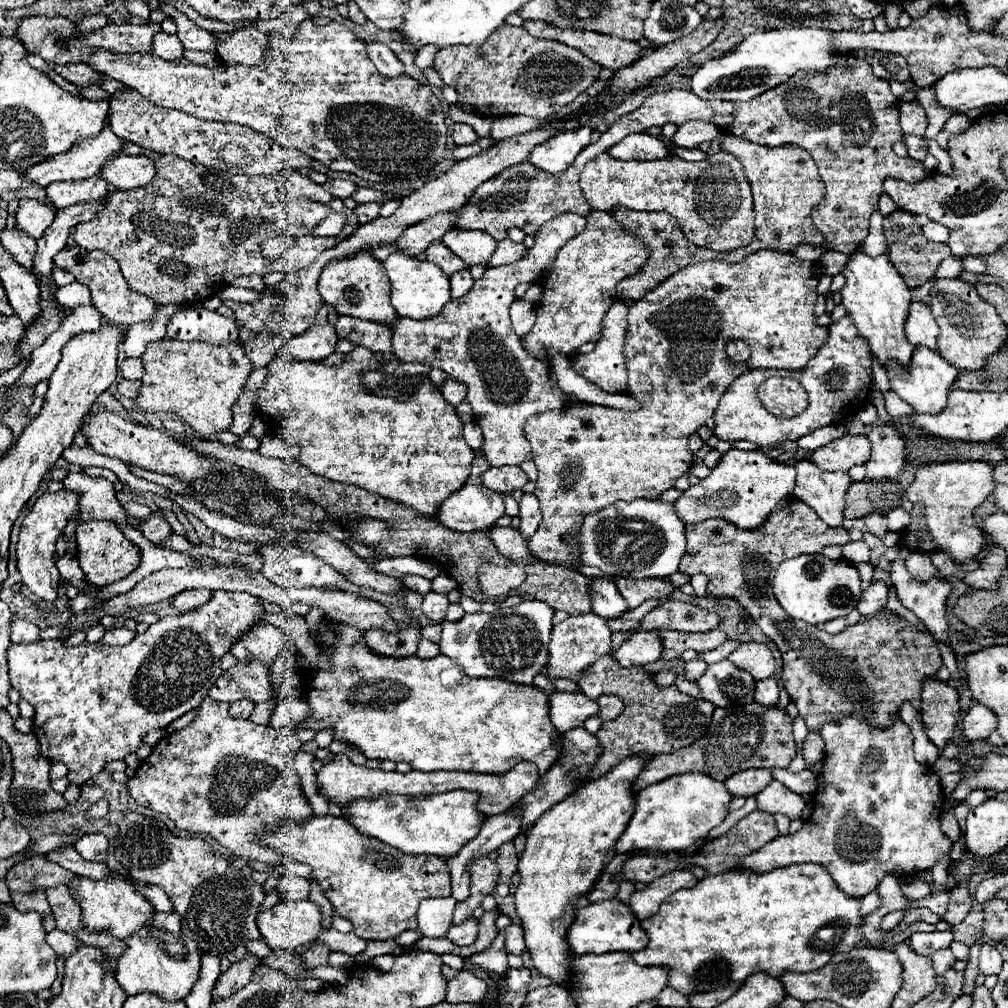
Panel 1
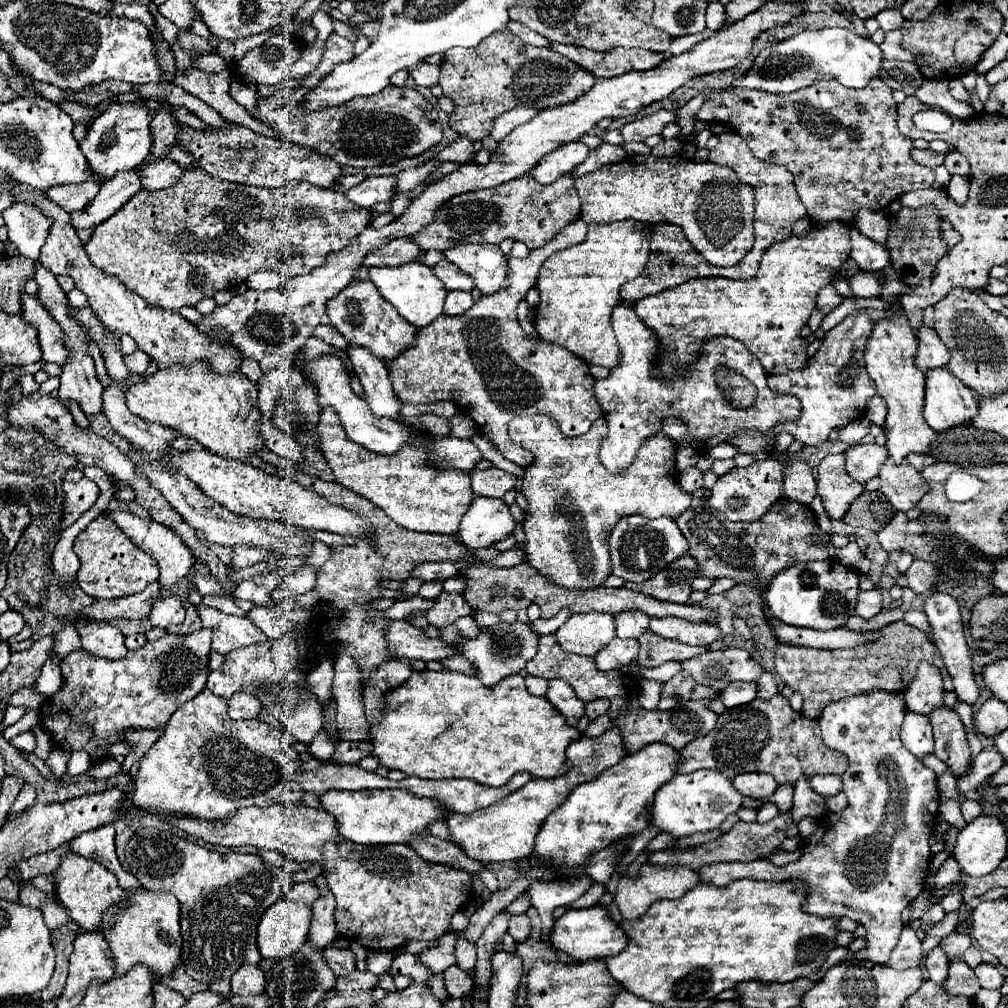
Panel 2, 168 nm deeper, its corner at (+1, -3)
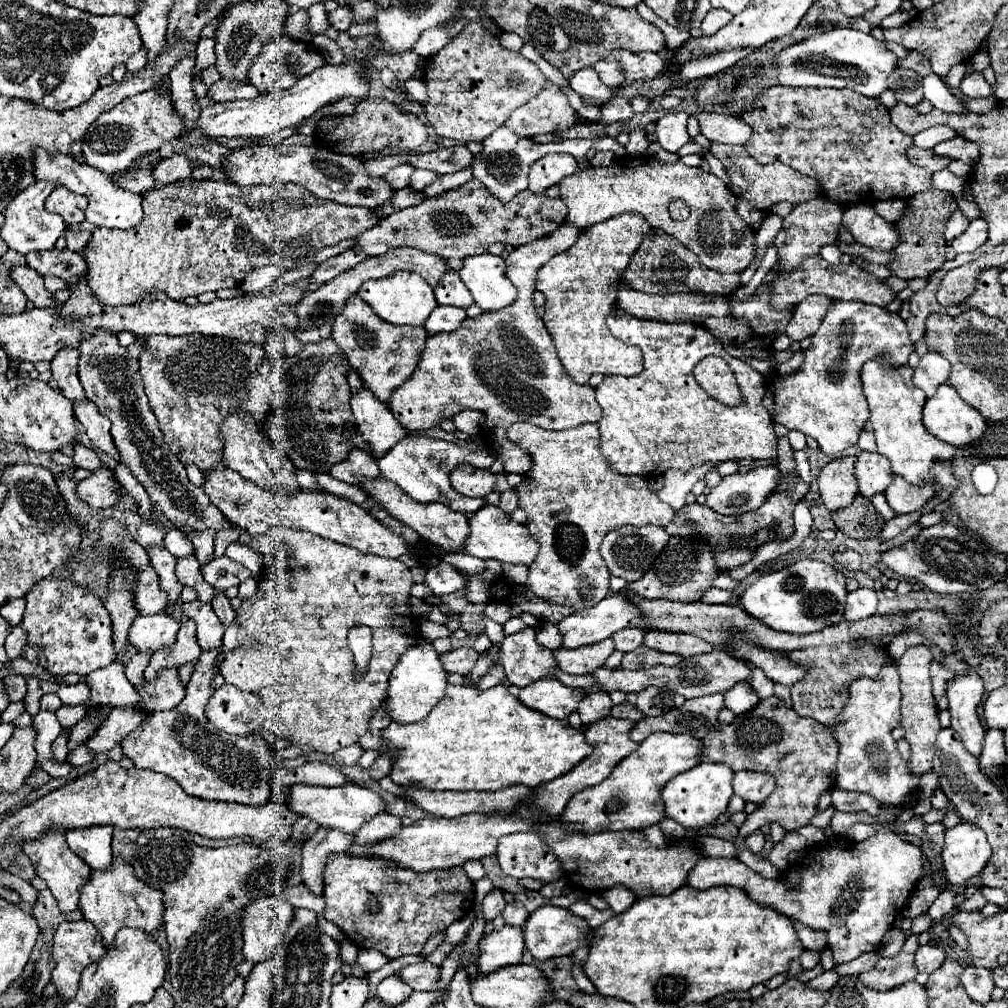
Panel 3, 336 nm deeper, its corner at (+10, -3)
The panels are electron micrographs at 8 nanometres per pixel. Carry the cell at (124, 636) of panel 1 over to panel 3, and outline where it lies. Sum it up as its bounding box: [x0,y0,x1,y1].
[22,577,116,675]

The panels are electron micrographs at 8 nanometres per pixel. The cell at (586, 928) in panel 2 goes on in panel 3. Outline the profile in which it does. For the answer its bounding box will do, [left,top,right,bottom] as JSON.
[524,905,594,961]

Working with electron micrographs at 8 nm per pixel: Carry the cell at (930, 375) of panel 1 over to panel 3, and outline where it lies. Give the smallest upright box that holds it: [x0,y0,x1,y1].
[922,383,986,447]

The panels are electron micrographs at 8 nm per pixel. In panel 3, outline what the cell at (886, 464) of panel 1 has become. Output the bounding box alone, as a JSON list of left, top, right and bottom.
[884,475,934,513]

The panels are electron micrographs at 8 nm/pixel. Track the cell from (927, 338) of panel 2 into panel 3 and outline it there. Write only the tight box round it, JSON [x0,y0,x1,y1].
[912,351,950,397]

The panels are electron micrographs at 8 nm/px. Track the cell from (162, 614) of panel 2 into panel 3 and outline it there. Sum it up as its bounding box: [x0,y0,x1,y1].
[128,613,180,651]

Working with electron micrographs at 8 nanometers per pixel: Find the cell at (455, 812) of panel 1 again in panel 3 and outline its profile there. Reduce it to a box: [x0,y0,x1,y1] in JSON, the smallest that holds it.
[280,785,388,833]

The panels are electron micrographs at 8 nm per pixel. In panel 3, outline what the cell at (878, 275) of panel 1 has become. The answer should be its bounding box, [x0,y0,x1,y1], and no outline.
[862,357,956,503]

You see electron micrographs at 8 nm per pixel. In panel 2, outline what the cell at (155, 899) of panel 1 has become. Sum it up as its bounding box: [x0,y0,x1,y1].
[69,825,141,889]

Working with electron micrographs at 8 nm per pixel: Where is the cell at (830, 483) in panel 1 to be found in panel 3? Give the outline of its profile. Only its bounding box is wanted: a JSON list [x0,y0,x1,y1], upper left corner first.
[818,457,858,511]

